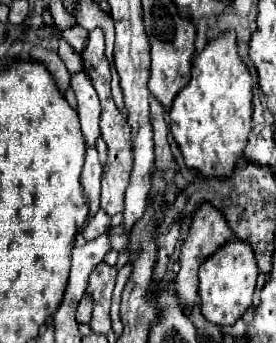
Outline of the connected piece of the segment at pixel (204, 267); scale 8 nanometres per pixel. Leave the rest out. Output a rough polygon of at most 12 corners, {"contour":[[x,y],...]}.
{"contour":[[241,239],[199,269],[205,319],[233,325],[253,301],[259,269]]}

